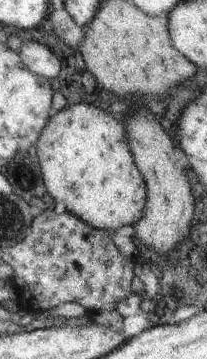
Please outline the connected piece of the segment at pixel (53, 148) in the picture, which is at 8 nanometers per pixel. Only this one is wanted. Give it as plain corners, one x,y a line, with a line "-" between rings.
87,103
66,105
61,110
53,111
34,148
48,195
51,195
56,202
66,203
68,211
78,219
92,227
112,232
123,225
134,225
144,215
146,184
132,161
123,123
112,114

